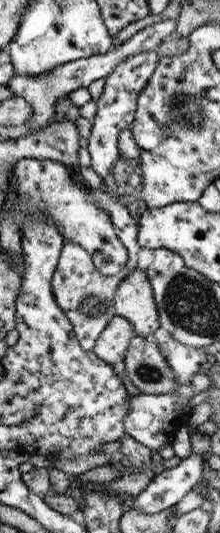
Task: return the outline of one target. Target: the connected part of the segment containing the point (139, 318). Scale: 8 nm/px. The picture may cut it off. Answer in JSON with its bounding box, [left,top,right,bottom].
[114,270,160,338]

